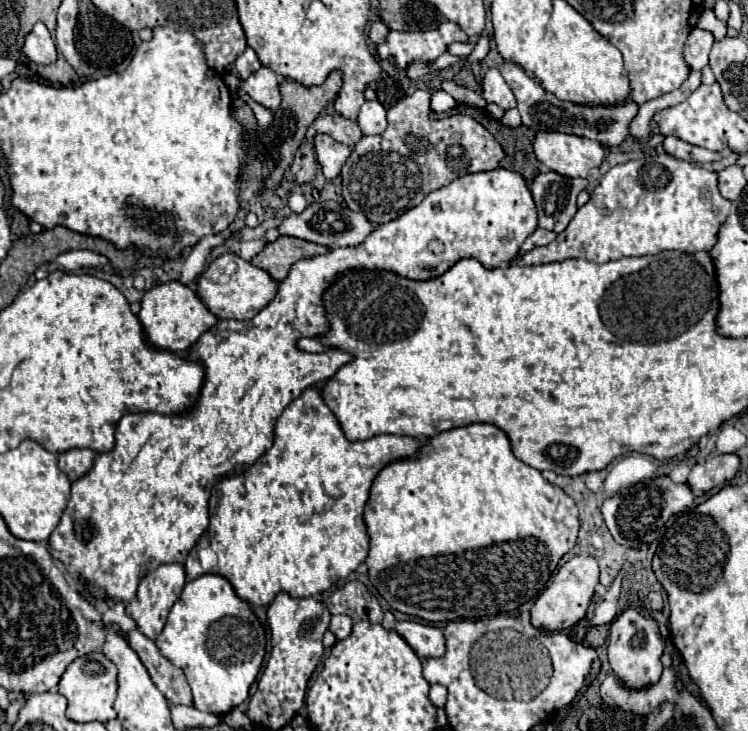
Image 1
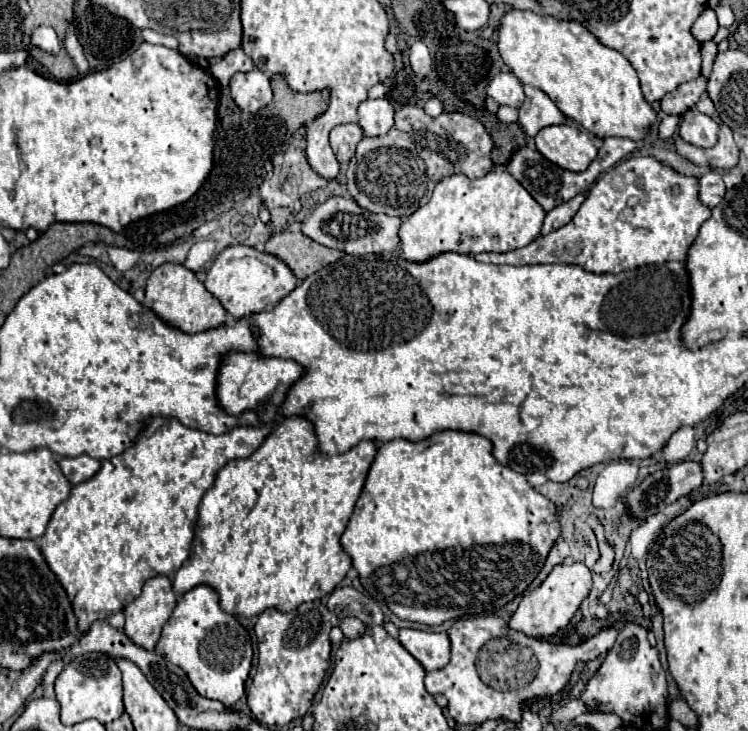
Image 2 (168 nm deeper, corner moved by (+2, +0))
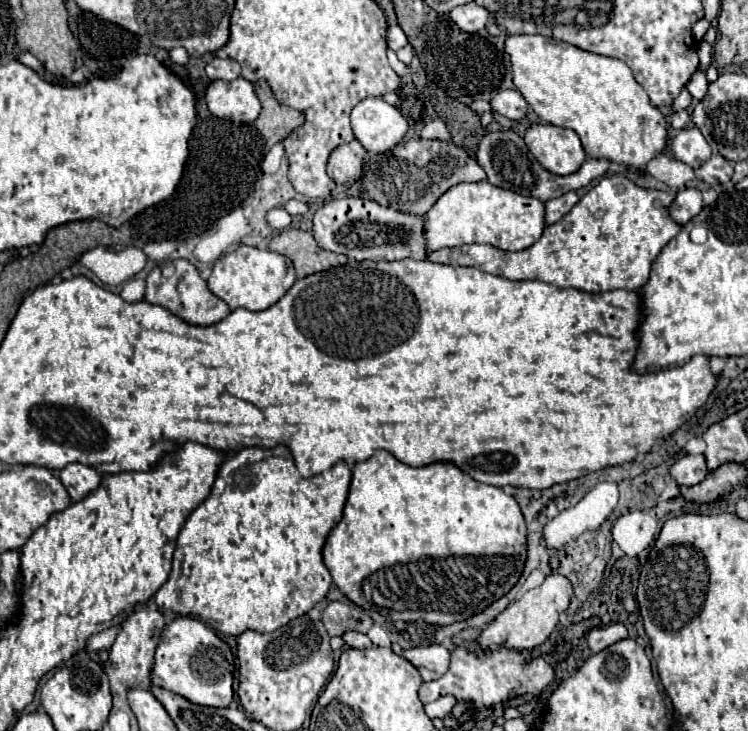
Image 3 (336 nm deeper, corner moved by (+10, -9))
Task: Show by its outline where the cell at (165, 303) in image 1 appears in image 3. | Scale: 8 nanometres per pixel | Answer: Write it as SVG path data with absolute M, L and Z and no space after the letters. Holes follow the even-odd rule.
M182 258L154 266L146 278L146 302L160 304L168 308L172 314L180 316L188 324L196 326L210 326L220 322L230 314L230 308L224 300L216 298L210 290L206 280L200 276L196 266L192 266L188 260Z

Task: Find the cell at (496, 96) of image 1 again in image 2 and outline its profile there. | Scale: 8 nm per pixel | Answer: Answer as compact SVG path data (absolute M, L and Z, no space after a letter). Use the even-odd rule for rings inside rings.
M498 73L486 87L486 93L498 103L498 105L510 105L510 107L520 107L524 101L524 91L522 83L510 73Z

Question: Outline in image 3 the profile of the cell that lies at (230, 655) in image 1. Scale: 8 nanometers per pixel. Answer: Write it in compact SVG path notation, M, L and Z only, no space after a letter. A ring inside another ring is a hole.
M176 616L164 628L156 650L152 686L160 686L168 692L180 694L192 704L226 708L234 696L232 682L234 682L234 656L228 644L220 640L210 626L192 616Z

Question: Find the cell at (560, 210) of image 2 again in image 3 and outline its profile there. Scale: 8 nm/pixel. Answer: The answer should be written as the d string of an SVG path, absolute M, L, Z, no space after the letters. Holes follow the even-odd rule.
M570 190L568 194L562 194L560 198L552 198L546 202L546 224L554 224L558 222L566 212L570 212L570 208L578 202L578 194L574 190Z

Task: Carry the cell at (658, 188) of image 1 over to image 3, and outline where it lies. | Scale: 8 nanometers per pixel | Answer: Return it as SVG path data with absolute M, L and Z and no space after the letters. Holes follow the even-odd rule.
M606 176L564 218L546 226L542 238L526 250L506 252L488 244L464 244L430 252L428 260L474 266L508 280L540 280L590 294L638 290L648 280L652 260L680 232L680 226L668 216L672 200L672 192L638 188L626 176Z

